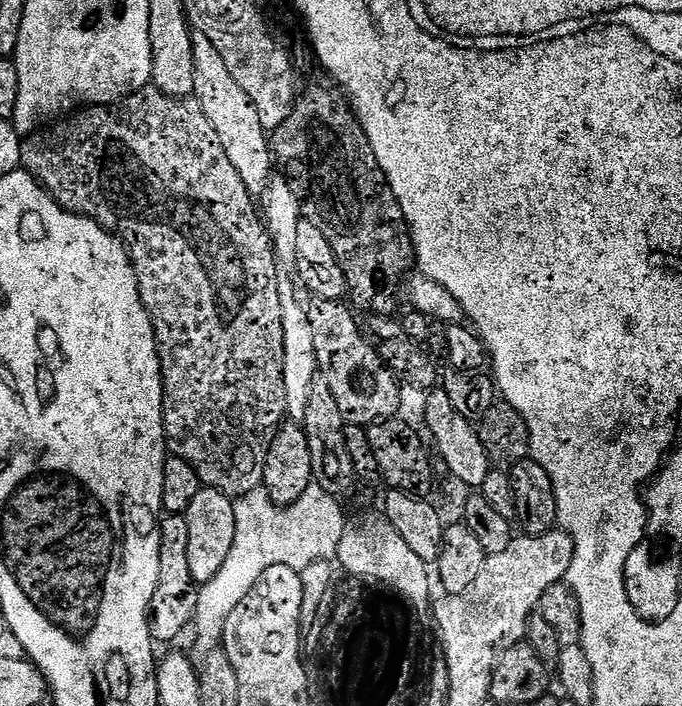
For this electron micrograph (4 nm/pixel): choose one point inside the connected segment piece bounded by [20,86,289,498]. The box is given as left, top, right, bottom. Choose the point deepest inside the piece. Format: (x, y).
(150, 169)

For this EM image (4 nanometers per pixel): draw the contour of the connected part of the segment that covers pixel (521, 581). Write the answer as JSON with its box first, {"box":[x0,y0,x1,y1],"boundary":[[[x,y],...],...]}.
{"box":[435,530,574,682],"boundary":[[[553,530],[545,536],[527,534],[513,539],[512,545],[502,554],[489,556],[478,582],[461,596],[448,596],[438,604],[435,603],[435,625],[440,641],[440,650],[446,656],[444,667],[448,676],[456,680],[476,680],[476,682],[493,682],[494,670],[505,652],[527,637],[528,621],[539,609],[542,598],[554,585],[567,577],[572,562],[574,541],[567,532]]]}

